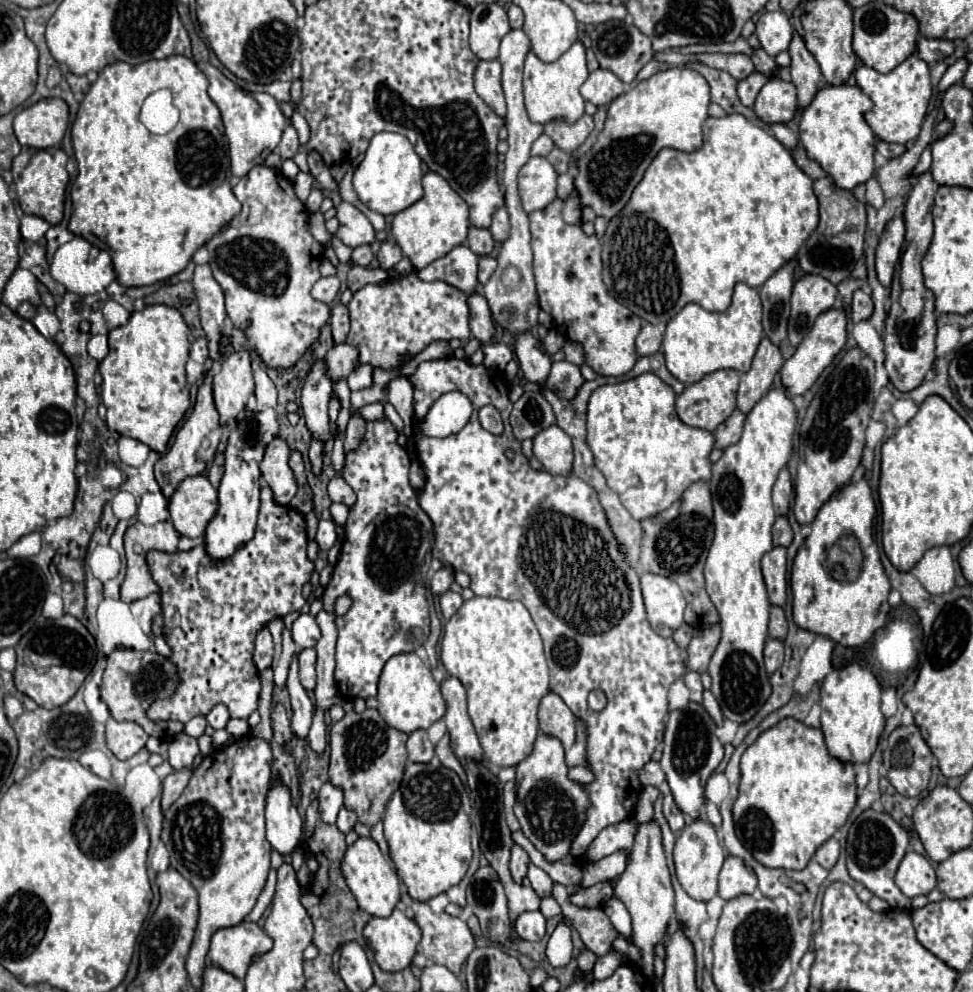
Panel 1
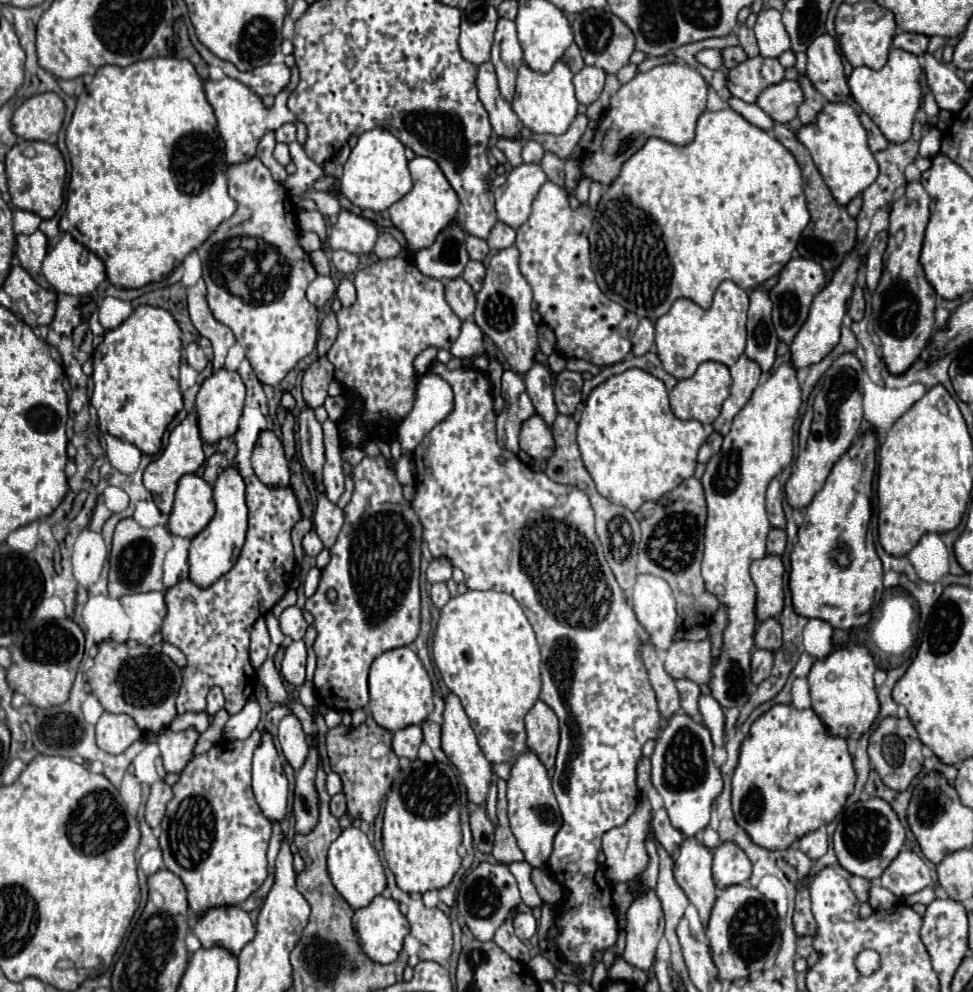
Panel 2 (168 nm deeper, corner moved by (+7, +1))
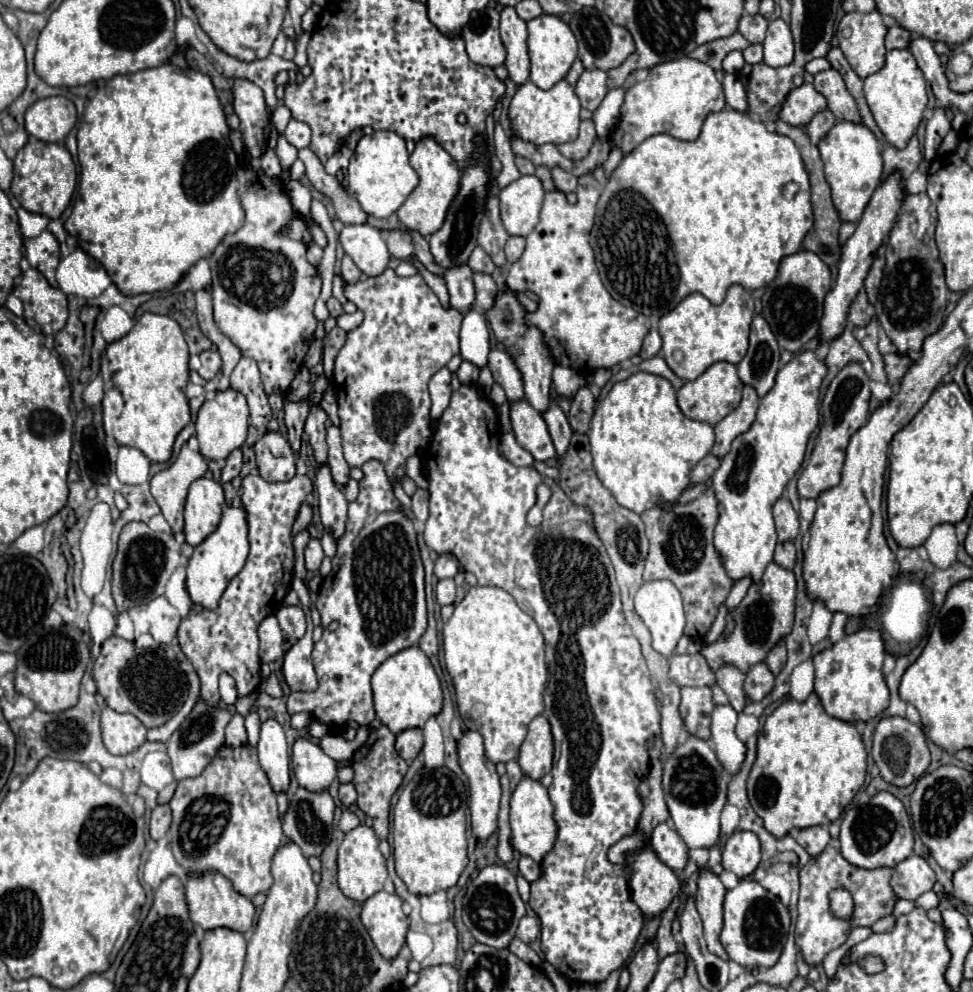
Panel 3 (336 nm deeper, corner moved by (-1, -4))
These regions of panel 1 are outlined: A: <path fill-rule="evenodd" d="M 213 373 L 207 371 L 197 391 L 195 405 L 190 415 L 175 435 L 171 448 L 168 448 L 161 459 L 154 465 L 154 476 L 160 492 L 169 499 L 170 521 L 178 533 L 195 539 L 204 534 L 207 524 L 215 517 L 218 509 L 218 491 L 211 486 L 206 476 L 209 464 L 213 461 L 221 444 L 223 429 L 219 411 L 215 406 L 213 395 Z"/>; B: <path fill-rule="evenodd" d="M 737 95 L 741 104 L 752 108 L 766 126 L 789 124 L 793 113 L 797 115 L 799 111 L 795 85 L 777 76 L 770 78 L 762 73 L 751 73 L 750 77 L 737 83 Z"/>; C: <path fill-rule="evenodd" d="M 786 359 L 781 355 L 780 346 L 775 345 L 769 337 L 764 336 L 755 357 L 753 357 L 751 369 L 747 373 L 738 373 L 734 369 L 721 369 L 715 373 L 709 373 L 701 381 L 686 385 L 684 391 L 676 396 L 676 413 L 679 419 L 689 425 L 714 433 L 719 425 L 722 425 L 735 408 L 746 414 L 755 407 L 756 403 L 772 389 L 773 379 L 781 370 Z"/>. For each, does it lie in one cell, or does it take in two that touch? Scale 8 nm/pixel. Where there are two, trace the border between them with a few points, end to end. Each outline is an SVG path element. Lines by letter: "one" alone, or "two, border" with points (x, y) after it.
A: two, border (205, 473), (187, 476), (174, 489), (170, 498)
B: two, border (770, 78), (758, 90), (751, 105), (752, 107)
C: two, border (741, 374), (736, 393), (737, 407)

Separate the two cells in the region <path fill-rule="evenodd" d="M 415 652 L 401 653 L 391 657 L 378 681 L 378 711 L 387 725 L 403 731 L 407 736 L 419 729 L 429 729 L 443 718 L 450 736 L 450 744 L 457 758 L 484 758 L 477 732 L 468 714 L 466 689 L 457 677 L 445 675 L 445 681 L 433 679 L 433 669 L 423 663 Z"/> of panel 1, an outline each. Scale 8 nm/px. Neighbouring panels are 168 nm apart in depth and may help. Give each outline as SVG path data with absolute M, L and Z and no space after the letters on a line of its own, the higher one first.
M415 652L394 655L383 666L378 681L376 699L379 714L387 725L403 731L407 736L419 729L429 729L446 713L447 703L441 693L439 679L433 679L433 669L423 662Z
M445 675L439 681L440 690L447 703L443 720L448 729L450 744L457 758L484 758L477 732L468 714L466 689L457 677Z

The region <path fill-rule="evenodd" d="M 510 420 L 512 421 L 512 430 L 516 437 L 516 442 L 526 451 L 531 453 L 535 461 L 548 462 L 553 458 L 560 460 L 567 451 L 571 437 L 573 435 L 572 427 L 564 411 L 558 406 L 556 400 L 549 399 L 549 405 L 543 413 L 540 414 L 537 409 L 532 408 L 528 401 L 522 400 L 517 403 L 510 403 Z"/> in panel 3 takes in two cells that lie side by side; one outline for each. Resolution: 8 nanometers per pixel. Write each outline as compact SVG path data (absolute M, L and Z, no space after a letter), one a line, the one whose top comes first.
M553 397L549 399L549 405L541 415L548 427L548 432L550 432L553 445L556 449L556 459L560 460L560 457L563 457L567 451L573 435L570 422Z
M528 401L510 403L510 420L516 442L531 453L535 461L548 462L557 458L548 427L537 409Z

